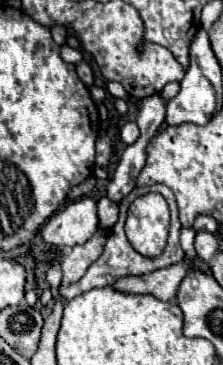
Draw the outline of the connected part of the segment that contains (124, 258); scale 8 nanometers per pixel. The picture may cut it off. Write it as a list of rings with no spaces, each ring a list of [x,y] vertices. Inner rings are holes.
[[[165,185],[135,187],[127,197],[123,197],[123,201],[119,201],[119,219],[117,219],[117,223],[109,229],[109,235],[107,235],[107,241],[105,241],[105,251],[101,253],[101,257],[87,269],[87,273],[85,273],[77,283],[71,283],[71,285],[59,285],[59,295],[61,295],[65,301],[71,301],[73,297],[77,297],[77,295],[81,295],[81,293],[85,293],[85,291],[89,291],[89,289],[111,285],[113,279],[127,277],[127,275],[145,275],[145,273],[157,271],[157,269],[161,269],[161,267],[167,267],[167,265],[173,265],[173,263],[181,263],[181,261],[185,259],[185,255],[183,255],[183,249],[181,249],[179,241],[177,241],[179,235],[181,235],[181,223],[179,223],[179,217],[177,217],[177,203],[175,203],[175,195],[171,193],[171,189],[165,187]],[[149,191],[157,191],[157,193],[161,193],[161,195],[167,199],[169,207],[171,207],[171,231],[169,231],[169,241],[167,241],[167,249],[165,249],[165,253],[163,253],[159,259],[147,259],[147,257],[139,255],[139,253],[131,247],[131,243],[127,241],[125,231],[123,231],[125,215],[127,215],[127,207],[129,207],[129,203],[131,203],[135,197],[139,197],[139,195],[143,195],[143,193],[149,193]]]

